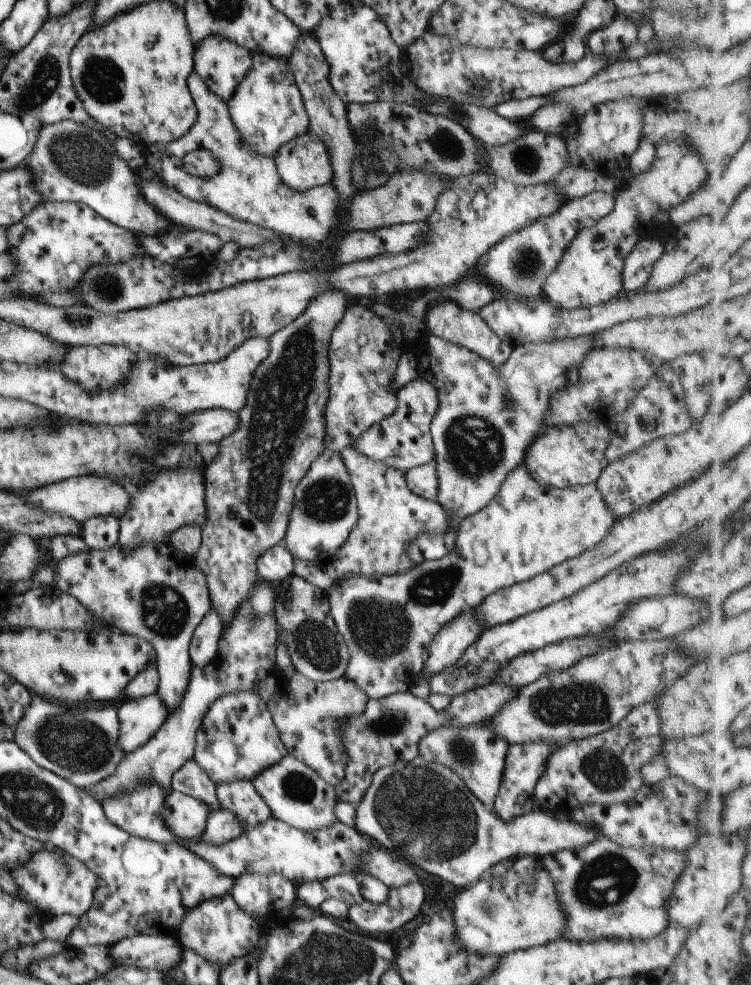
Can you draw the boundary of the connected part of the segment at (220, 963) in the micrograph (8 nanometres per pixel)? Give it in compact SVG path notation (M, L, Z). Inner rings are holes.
M225 896L209 901L201 901L197 907L188 911L184 916L183 922L177 930L177 939L183 949L195 951L203 960L209 961L217 969L230 965L236 958L247 955L258 944L262 927L253 917L243 912L232 899Z

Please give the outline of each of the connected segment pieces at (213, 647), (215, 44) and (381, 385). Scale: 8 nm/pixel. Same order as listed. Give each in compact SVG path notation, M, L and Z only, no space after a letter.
M209 604L209 610L199 620L188 646L188 657L191 666L203 668L211 662L217 652L217 642L222 634L222 623L219 614Z
M207 36L193 50L192 71L203 80L207 90L213 92L223 102L227 102L237 88L237 84L241 82L241 78L247 74L247 70L251 70L251 55L247 49L237 46L227 38Z
M353 304L333 328L328 344L328 397L325 402L325 449L339 452L349 447L370 426L393 414L395 392L389 384L403 353L389 334L387 323L365 306Z

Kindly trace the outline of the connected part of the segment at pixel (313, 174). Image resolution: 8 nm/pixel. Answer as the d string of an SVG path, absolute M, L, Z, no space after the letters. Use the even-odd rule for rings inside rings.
M309 130L281 146L273 160L279 179L293 192L329 184L333 177L325 146Z

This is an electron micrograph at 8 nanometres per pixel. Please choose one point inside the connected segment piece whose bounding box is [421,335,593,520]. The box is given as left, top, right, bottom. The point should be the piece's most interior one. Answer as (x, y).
(486, 417)

